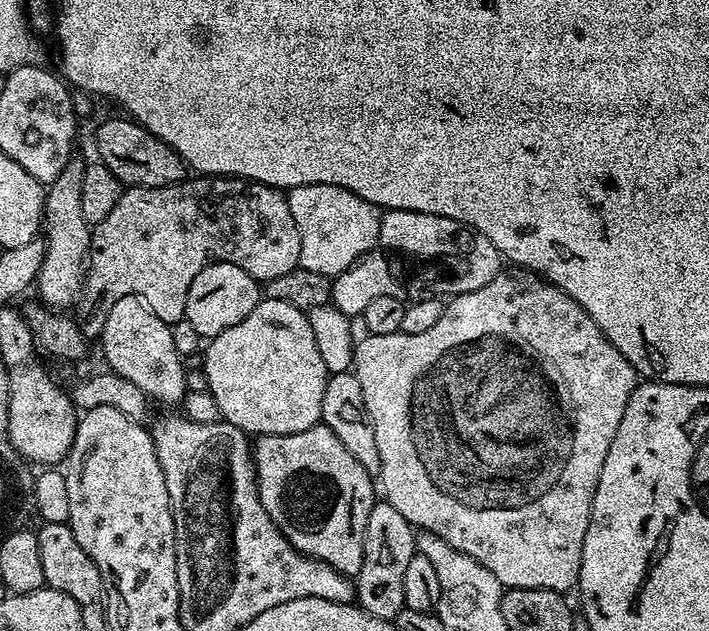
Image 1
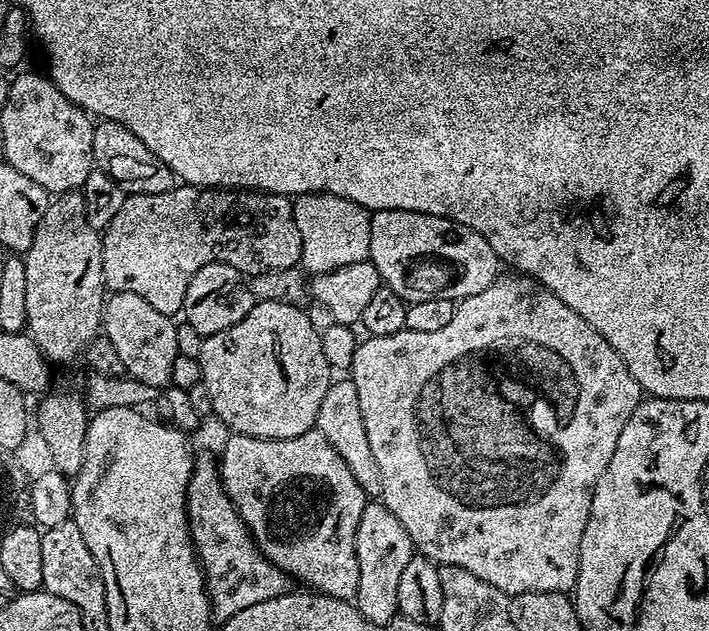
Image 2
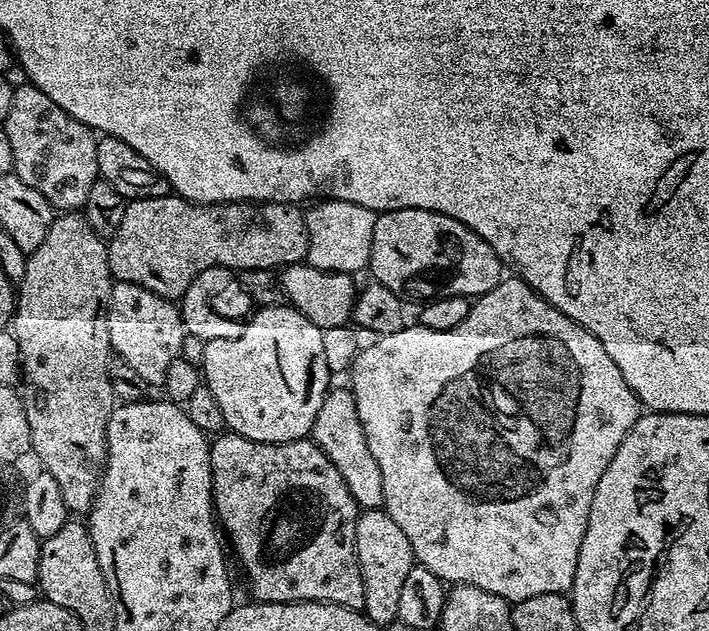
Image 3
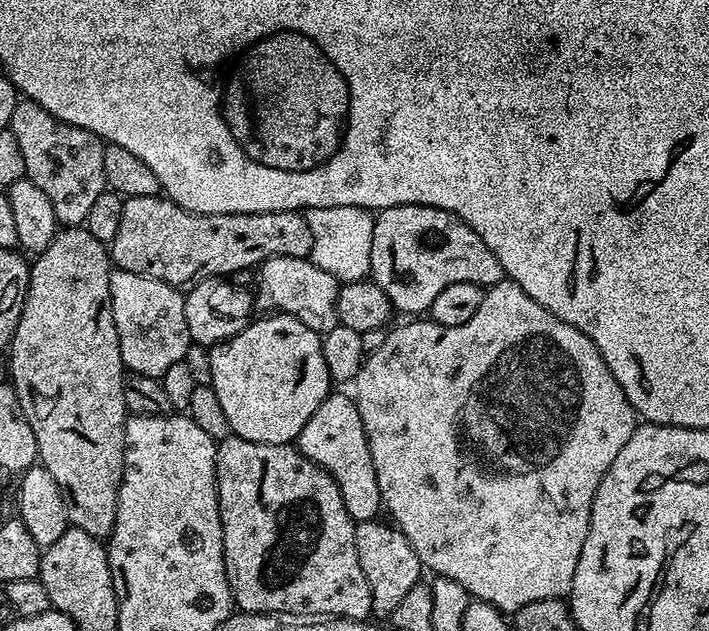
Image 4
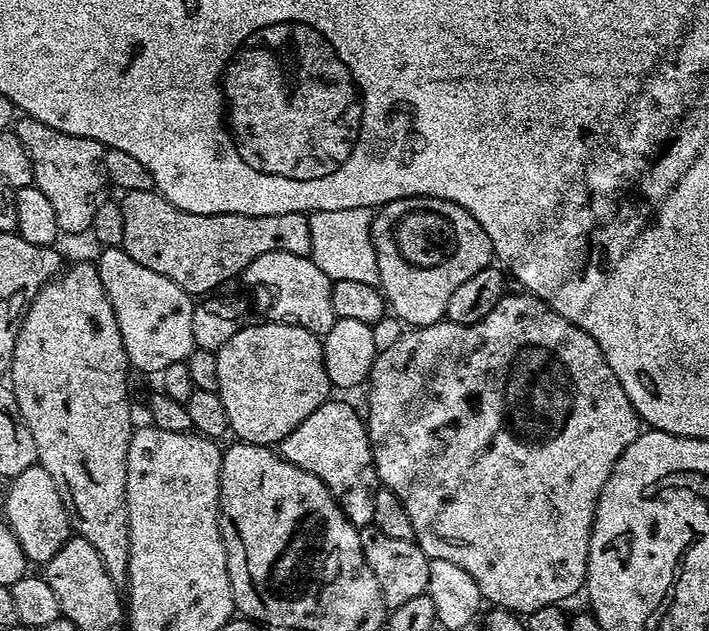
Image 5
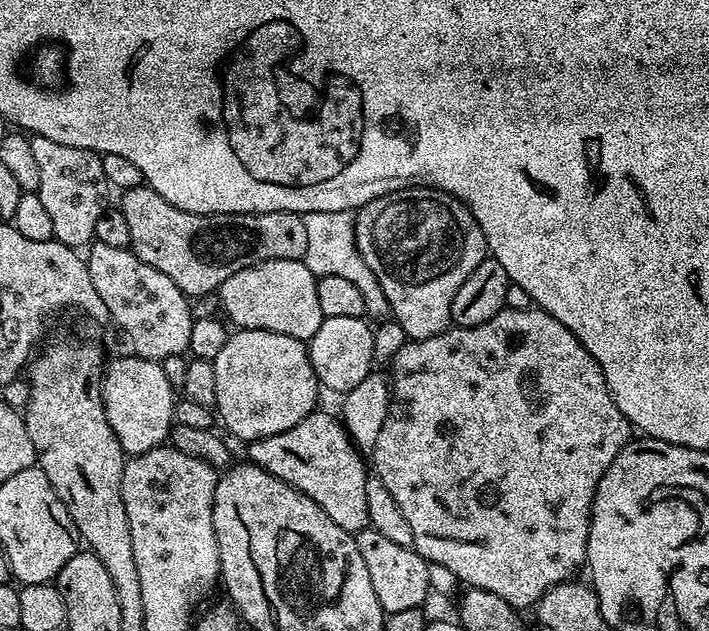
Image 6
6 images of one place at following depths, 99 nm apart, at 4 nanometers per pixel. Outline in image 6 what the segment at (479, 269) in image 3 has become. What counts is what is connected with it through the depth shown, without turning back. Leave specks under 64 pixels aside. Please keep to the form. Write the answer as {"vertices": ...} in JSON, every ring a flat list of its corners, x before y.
{"vertices":[[403,188,359,205,355,217,358,250,363,254,366,266,370,266,374,278,378,278,378,286,386,290,391,319,400,324,407,339,425,340,448,331,452,324,454,294,458,294,462,282,478,270,488,252,484,232,467,206,437,188]]}

